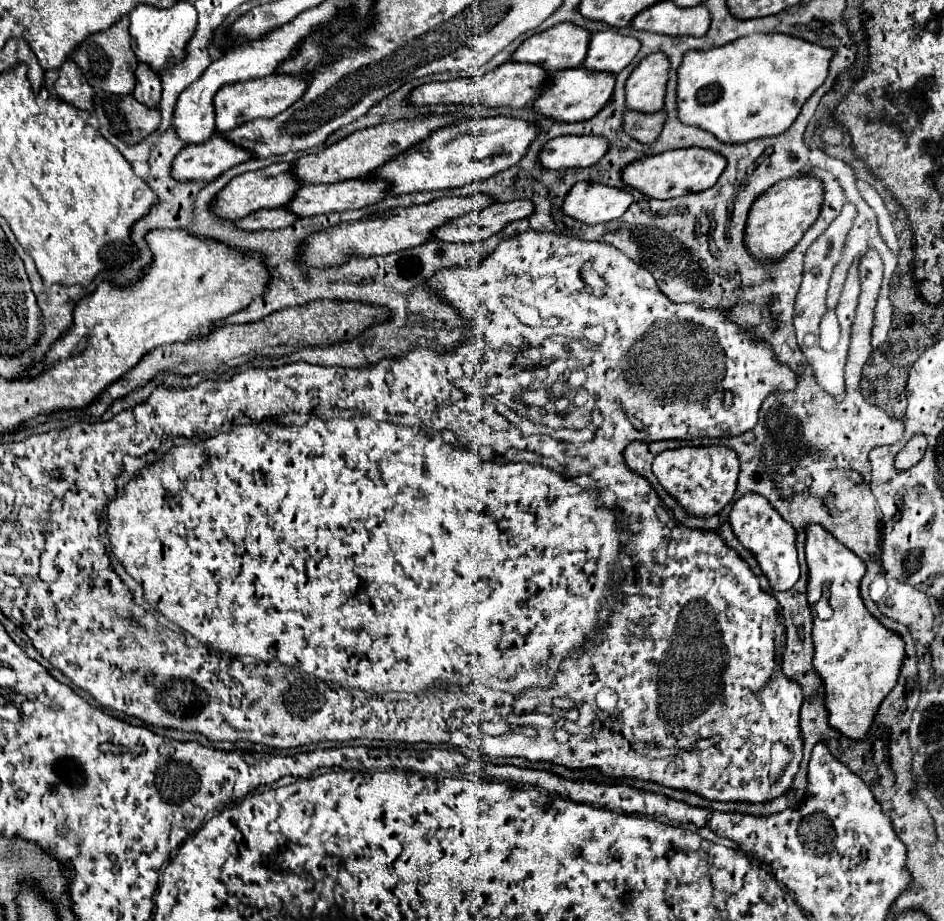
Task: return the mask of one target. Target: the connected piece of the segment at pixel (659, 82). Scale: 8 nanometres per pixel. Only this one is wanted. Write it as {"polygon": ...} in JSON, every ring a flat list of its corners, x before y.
{"polygon":[[664,53,644,57,626,81,626,107,640,113,656,113,664,105,664,89,670,63]]}

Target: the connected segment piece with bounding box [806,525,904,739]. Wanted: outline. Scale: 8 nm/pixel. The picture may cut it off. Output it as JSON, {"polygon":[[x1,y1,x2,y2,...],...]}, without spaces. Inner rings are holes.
{"polygon":[[808,525,806,561,810,569,810,607,814,607,822,595,828,595,828,603,834,611,830,619,814,615,812,629,816,647,814,669,820,673,826,689,826,707,830,713,828,723,850,739,862,739,870,729,880,703,898,681,904,661,904,641,898,633,884,629,872,613,868,613,858,591,866,573,864,561,820,525]]}

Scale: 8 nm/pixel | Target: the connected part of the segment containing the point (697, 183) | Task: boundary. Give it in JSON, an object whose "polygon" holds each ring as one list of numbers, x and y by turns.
{"polygon":[[690,147,690,149,664,151,660,155,636,159,628,163,626,169,620,171,620,175,622,175,624,185,638,189,650,199,672,199,672,197,680,197,686,193,698,193,698,191,710,189,718,181,724,167,726,167,726,159,720,153]]}

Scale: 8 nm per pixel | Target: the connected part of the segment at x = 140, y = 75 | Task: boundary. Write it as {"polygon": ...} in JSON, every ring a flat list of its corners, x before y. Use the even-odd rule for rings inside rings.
{"polygon":[[138,63,136,67,136,87,132,91,132,95,148,105,148,107,156,107,158,101,160,101,160,93,162,93,162,87,160,87,160,79,156,73,152,73,152,69,148,69,148,65,144,63]]}

